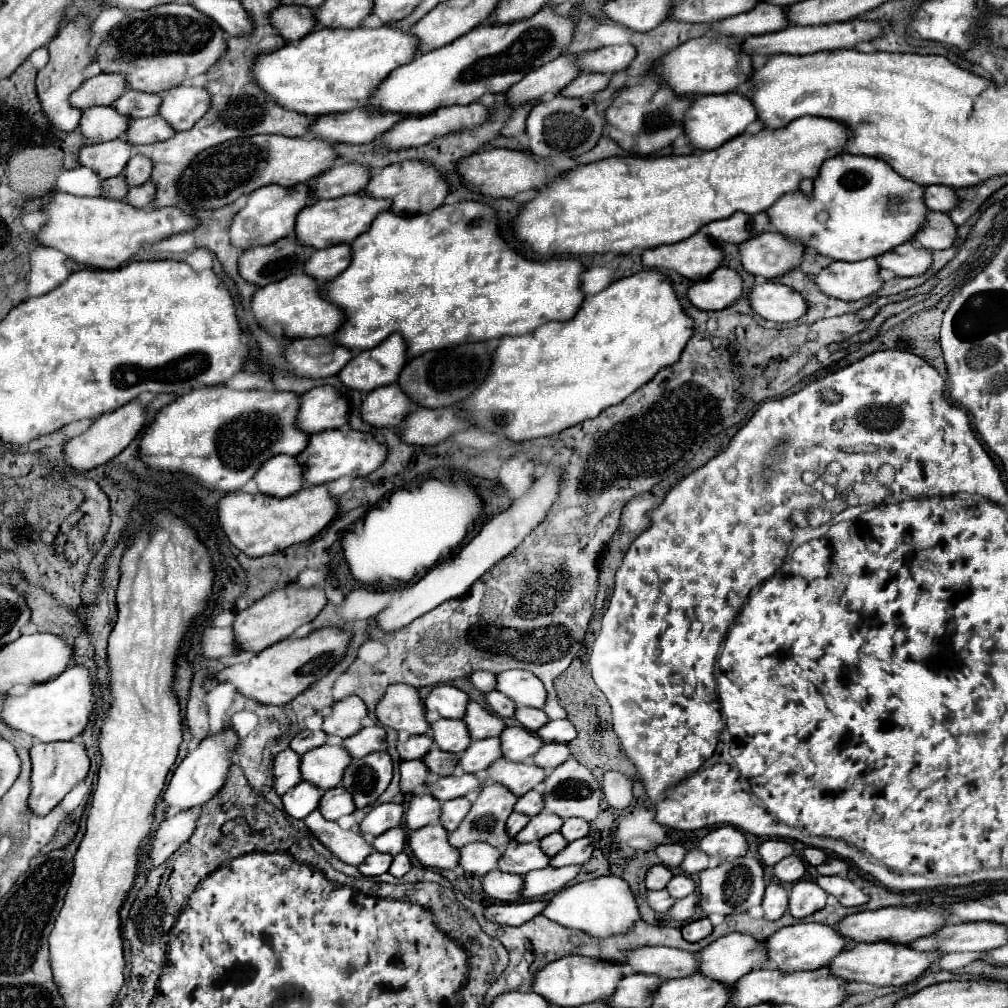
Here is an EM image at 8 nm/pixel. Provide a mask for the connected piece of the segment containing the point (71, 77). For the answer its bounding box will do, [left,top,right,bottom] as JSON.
[36,16,96,132]

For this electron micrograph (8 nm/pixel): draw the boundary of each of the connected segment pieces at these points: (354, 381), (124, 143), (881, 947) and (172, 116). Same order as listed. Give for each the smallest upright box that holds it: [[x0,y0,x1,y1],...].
[[338,334,408,392],[80,138,132,178],[830,942,942,986],[162,86,210,130]]

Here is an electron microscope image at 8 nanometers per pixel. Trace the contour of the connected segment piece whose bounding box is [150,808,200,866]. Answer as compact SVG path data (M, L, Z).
M200 808L180 810L174 816L168 816L154 834L154 844L150 848L152 864L162 864L170 854L174 854L196 830L196 822L200 818Z

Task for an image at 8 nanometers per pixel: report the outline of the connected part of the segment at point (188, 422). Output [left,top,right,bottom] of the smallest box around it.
[140,388,308,492]

